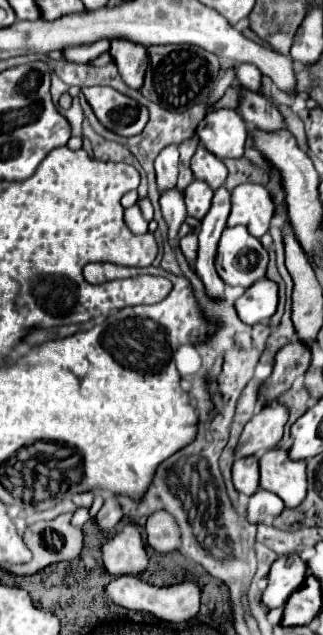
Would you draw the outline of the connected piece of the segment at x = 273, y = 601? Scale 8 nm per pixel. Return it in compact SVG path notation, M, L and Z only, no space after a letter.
M297 554L277 558L269 570L267 588L261 594L261 604L269 610L283 606L291 592L295 592L295 588L303 584L305 572L307 564Z

